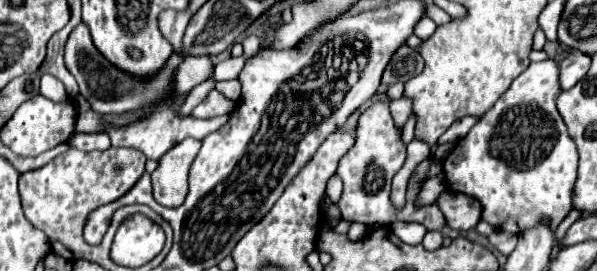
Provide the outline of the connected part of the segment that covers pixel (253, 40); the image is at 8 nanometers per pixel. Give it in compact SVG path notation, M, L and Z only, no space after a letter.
M254 35L246 37L246 39L242 41L242 45L244 45L244 55L240 57L240 61L242 61L242 63L246 63L246 59L250 59L252 55L256 55L256 53L260 51L260 39L258 39L258 37L254 37Z

